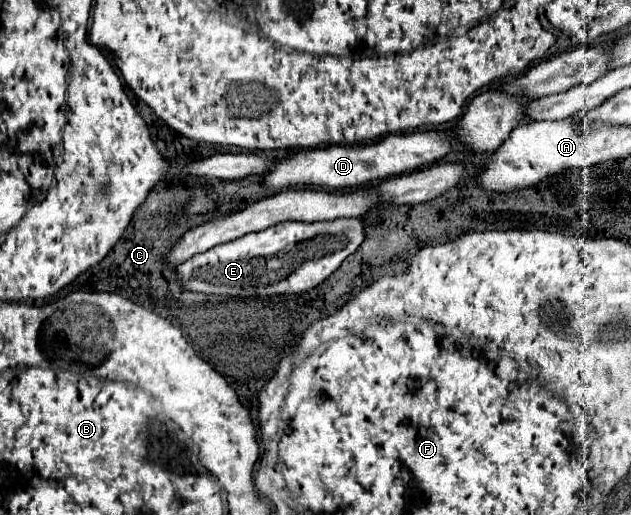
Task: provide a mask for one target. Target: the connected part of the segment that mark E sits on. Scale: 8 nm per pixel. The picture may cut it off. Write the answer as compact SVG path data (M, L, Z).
M362 218L330 222L280 222L262 232L218 244L178 266L182 284L192 292L224 296L300 294L324 282L366 240Z

